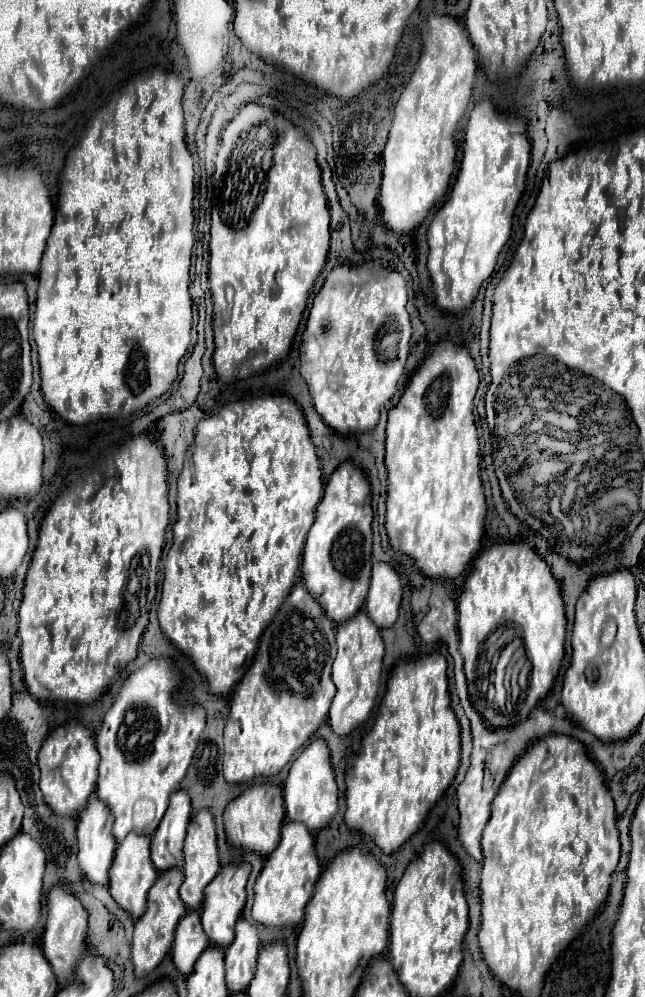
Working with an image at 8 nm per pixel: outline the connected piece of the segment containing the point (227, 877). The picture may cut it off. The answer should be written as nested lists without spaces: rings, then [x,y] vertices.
[[[240,864],[240,866],[222,866],[222,870],[218,872],[216,880],[212,880],[212,884],[208,884],[206,890],[206,900],[202,906],[202,926],[204,932],[210,940],[210,944],[216,944],[216,948],[228,948],[228,944],[234,940],[236,936],[236,920],[242,914],[242,908],[246,904],[246,880],[250,876],[250,864]]]

